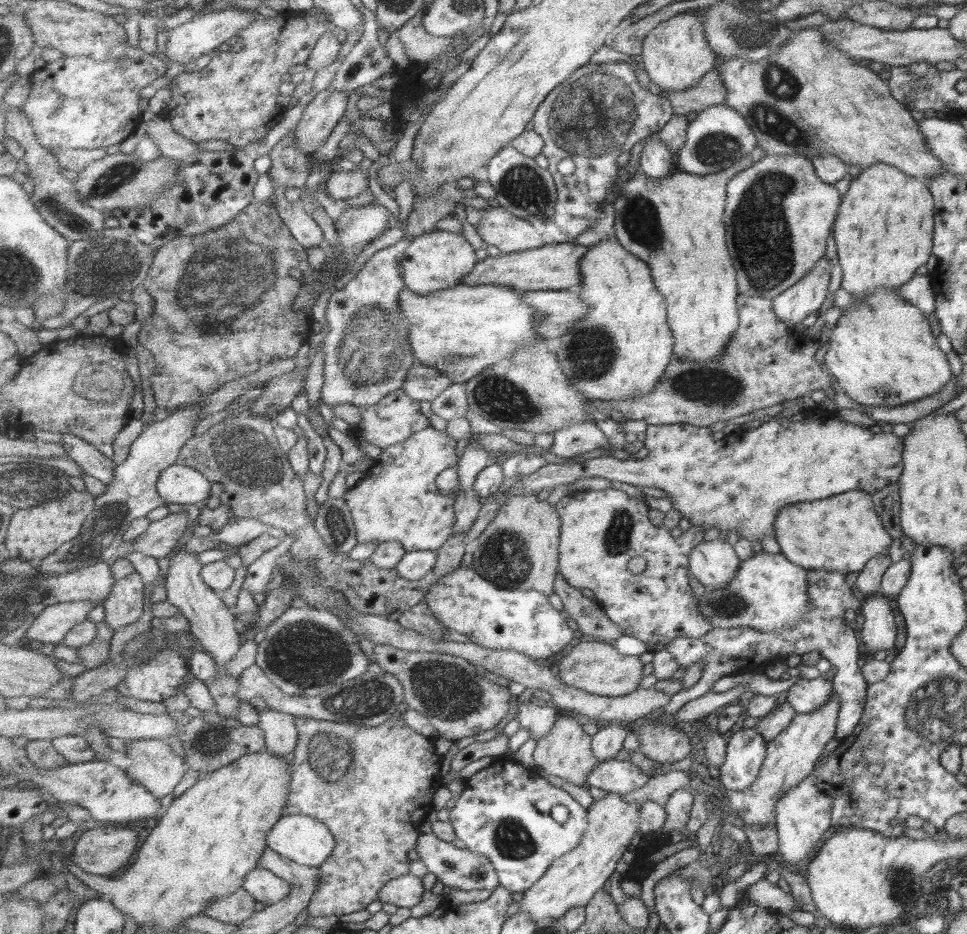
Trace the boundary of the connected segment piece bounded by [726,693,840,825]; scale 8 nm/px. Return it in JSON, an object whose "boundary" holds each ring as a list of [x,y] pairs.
{"boundary":[[[833,693],[814,711],[796,713],[775,738],[766,741],[763,763],[753,782],[745,790],[726,791],[728,811],[739,816],[745,825],[773,825],[774,804],[788,788],[798,785],[811,772],[817,758],[824,752],[825,745],[834,735],[839,705],[837,694]]]}

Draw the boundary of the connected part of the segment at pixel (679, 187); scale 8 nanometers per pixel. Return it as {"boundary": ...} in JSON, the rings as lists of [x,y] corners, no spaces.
{"boundary":[[[745,162],[735,163],[733,167],[711,175],[695,175],[676,168],[661,180],[638,172],[624,177],[617,186],[620,195],[613,203],[617,211],[616,236],[626,249],[649,265],[659,292],[667,296],[668,323],[676,340],[674,356],[684,361],[711,362],[723,352],[738,327],[735,272],[723,242],[721,214],[725,206],[725,184],[744,167]]]}

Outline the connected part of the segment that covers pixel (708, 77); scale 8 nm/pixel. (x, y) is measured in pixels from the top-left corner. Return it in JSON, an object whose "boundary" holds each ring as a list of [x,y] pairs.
{"boundary":[[[711,69],[694,87],[685,90],[666,90],[666,96],[674,105],[675,115],[687,115],[689,112],[699,112],[711,105],[723,105],[725,87],[720,81],[718,70]]]}

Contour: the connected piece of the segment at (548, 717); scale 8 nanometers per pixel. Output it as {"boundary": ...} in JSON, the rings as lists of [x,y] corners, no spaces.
{"boundary":[[[524,703],[519,707],[516,717],[520,720],[522,728],[529,730],[532,739],[538,742],[540,738],[550,734],[559,714],[551,704],[534,706]]]}

